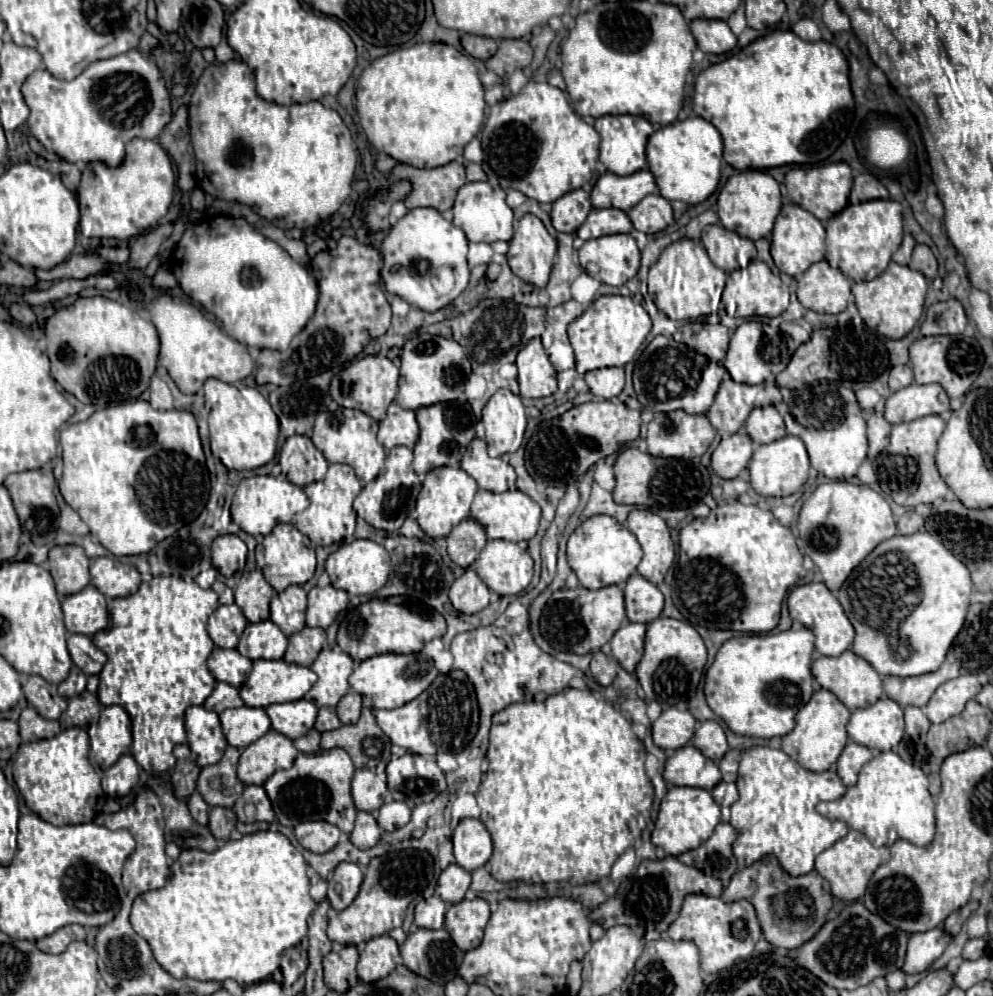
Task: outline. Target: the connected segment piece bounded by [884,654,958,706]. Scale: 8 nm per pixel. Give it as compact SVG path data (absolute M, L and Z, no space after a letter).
M948 654L944 664L928 674L910 676L910 678L898 678L898 676L886 676L884 678L884 692L888 698L898 702L900 706L924 706L932 698L934 690L948 682L950 678L958 676L958 660L954 654Z

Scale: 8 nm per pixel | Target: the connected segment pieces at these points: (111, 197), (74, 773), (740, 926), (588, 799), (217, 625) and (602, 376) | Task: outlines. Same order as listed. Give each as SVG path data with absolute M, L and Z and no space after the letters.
M132 138L126 146L126 160L112 168L104 162L90 162L82 172L78 188L80 232L86 238L128 240L154 226L168 212L174 194L174 172L168 154L154 140Z
M82 728L62 730L50 740L20 744L12 759L12 768L16 788L26 800L26 806L42 820L56 826L92 822L102 810L104 792L100 786L100 776L88 762L88 752L90 740Z
M688 894L682 904L680 916L668 928L668 936L672 940L692 940L700 950L702 970L706 974L714 974L720 970L728 970L740 958L748 958L754 950L754 944L762 938L762 930L754 906L748 900L726 904L720 898Z
M566 688L564 692L552 694L546 700L524 700L506 706L504 710L496 712L492 716L492 728L490 728L490 744L488 744L488 770L484 774L484 780L478 790L478 806L482 808L480 820L488 828L494 840L494 854L490 858L492 866L492 876L500 882L512 882L512 880L522 880L522 882L536 882L536 874L542 882L570 882L570 884L584 884L588 880L596 882L600 878L606 878L610 874L612 864L616 858L630 846L634 846L636 838L640 838L642 831L650 821L651 807L654 798L654 790L646 770L644 770L644 760L646 752L640 740L632 732L630 720L612 704L596 698L590 690L574 690Z
M236 604L218 606L218 610L208 620L208 634L216 646L236 648L246 626L248 620Z
M600 368L584 376L590 392L598 398L614 398L624 390L624 368Z

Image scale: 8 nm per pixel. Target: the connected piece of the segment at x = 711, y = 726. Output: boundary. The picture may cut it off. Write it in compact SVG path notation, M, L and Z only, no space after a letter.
M706 720L698 726L692 744L698 750L702 750L702 754L706 754L706 758L710 758L714 764L718 764L730 748L726 742L726 734L724 734L722 726L714 720Z

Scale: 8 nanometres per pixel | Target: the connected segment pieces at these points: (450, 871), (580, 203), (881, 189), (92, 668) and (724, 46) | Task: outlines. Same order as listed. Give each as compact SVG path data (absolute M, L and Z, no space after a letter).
M450 864L446 870L442 870L436 892L446 904L458 904L464 900L464 894L470 888L470 880L470 872L462 870L458 864Z
M578 188L572 192L566 192L562 198L558 198L552 204L552 226L558 232L566 232L566 234L574 234L578 230L578 226L586 220L586 216L590 214L592 204L590 204L590 196Z
M856 174L854 176L854 186L850 192L850 202L866 202L870 198L888 198L886 186L876 180L872 174Z
M70 634L68 636L68 650L70 650L72 662L88 676L100 674L102 666L106 664L106 654L94 646L90 636Z
M698 18L698 20L692 20L690 28L698 42L698 48L704 52L724 54L736 46L736 36L732 34L732 30L724 20Z

